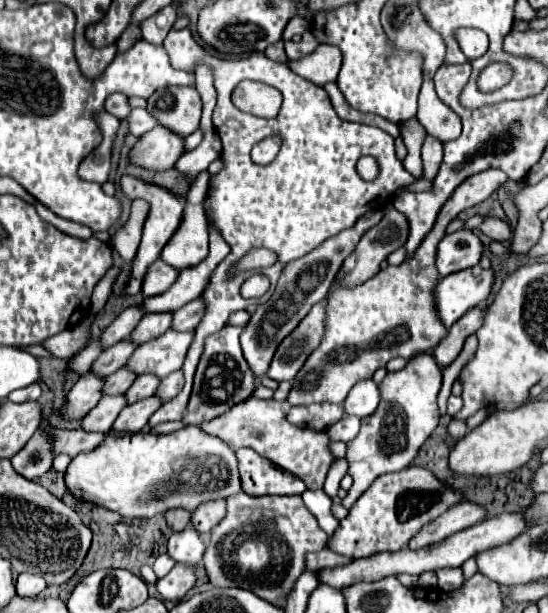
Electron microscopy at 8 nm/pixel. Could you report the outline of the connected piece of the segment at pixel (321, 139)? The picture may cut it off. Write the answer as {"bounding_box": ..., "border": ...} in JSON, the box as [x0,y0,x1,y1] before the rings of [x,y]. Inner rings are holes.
{"bounding_box":[150,27,414,427],"border":[[[188,27],[184,29],[172,29],[166,37],[166,43],[162,43],[170,55],[170,63],[178,69],[188,69],[194,71],[198,61],[206,61],[214,69],[214,85],[218,91],[218,105],[214,109],[212,121],[214,127],[222,139],[222,159],[224,159],[224,169],[215,175],[210,176],[209,188],[206,194],[206,215],[210,216],[208,224],[218,228],[222,233],[224,241],[230,243],[232,251],[224,259],[224,263],[214,271],[208,287],[214,295],[214,299],[204,299],[206,301],[206,315],[202,317],[200,325],[196,327],[194,343],[190,345],[190,351],[184,361],[184,375],[186,375],[186,385],[184,389],[164,403],[152,417],[150,417],[150,427],[166,421],[180,421],[186,403],[192,391],[192,379],[196,365],[204,353],[204,339],[212,333],[218,333],[222,327],[228,325],[228,313],[246,309],[252,303],[264,303],[272,297],[272,289],[276,287],[278,277],[282,275],[284,267],[310,253],[316,249],[322,241],[338,235],[340,231],[348,229],[354,225],[358,217],[368,213],[370,209],[384,207],[394,191],[398,187],[406,187],[414,181],[414,177],[402,167],[400,159],[394,153],[394,139],[388,133],[382,133],[380,129],[372,129],[368,125],[358,125],[358,123],[348,123],[342,121],[330,107],[328,95],[322,87],[306,81],[304,77],[296,75],[289,68],[288,62],[277,62],[268,59],[264,53],[254,51],[242,59],[238,57],[216,57],[210,55],[202,45],[196,43],[192,31]],[[242,79],[252,79],[252,81],[262,81],[266,85],[276,87],[284,103],[280,107],[278,117],[274,119],[260,119],[256,115],[240,111],[230,95],[234,87]],[[278,135],[282,139],[280,153],[276,159],[266,165],[252,165],[250,151],[256,143],[260,143],[266,137]],[[362,155],[372,155],[376,157],[380,165],[380,175],[374,181],[364,181],[356,173],[356,161]],[[256,247],[266,247],[278,255],[276,265],[258,271],[238,273],[235,277],[230,277],[230,271],[242,259],[248,251]],[[253,273],[264,273],[270,277],[272,287],[262,299],[242,299],[240,297],[240,285]]]}

